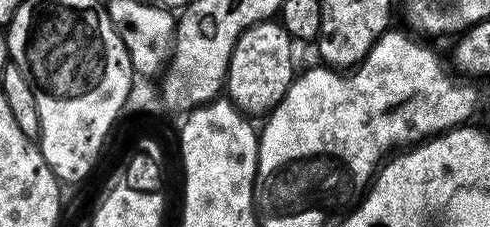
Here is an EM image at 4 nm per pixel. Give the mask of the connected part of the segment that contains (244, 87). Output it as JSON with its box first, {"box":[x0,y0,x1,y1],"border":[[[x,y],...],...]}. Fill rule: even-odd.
{"box":[225,18,295,117],"border":[[[274,18],[249,25],[233,45],[229,57],[225,84],[226,98],[248,117],[266,116],[272,107],[283,100],[289,85],[295,80],[295,51],[290,33]]]}

